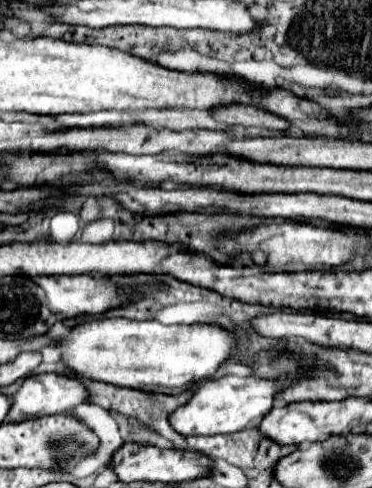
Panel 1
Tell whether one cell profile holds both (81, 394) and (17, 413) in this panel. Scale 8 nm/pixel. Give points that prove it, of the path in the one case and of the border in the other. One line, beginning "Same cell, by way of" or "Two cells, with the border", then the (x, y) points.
Same cell, by way of (17, 406)

